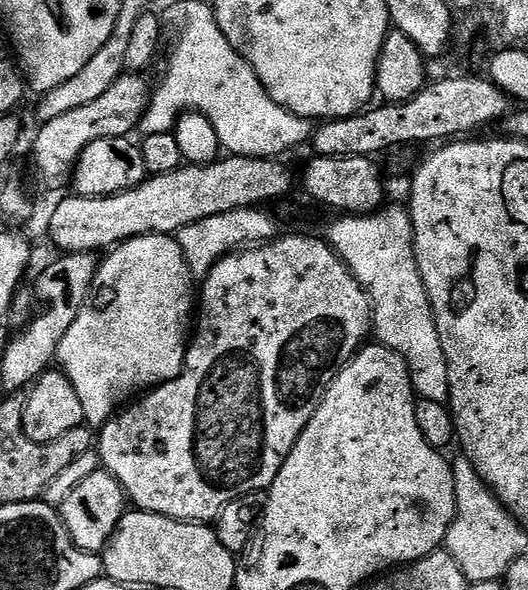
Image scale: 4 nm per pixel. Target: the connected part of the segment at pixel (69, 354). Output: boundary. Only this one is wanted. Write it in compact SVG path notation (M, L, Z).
M148 234L129 238L104 255L85 307L67 328L56 356L83 400L90 427L104 426L134 397L133 390L145 392L179 376L194 318L195 279L176 237Z

